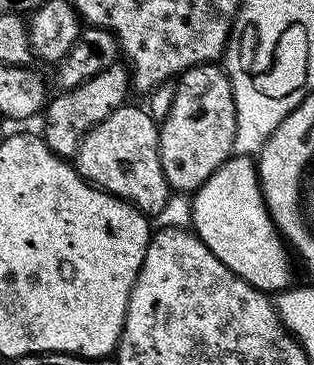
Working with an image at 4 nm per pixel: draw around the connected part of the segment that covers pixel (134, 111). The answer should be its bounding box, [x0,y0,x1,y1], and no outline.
[73,104,173,216]

